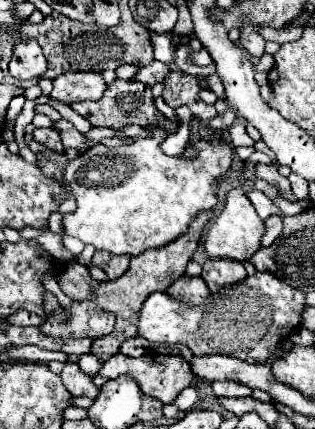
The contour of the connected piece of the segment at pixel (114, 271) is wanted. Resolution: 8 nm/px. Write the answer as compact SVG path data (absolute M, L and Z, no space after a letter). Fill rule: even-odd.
M94 253L92 265L100 267L108 275L108 279L118 279L128 271L130 257L112 257L110 253Z

